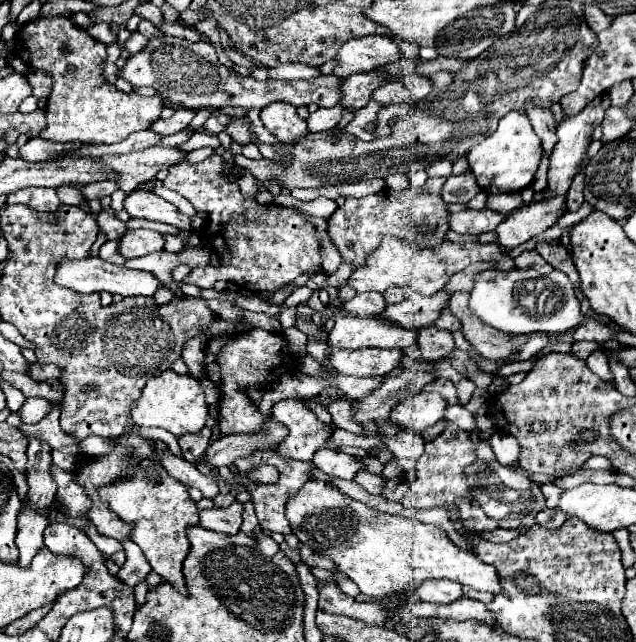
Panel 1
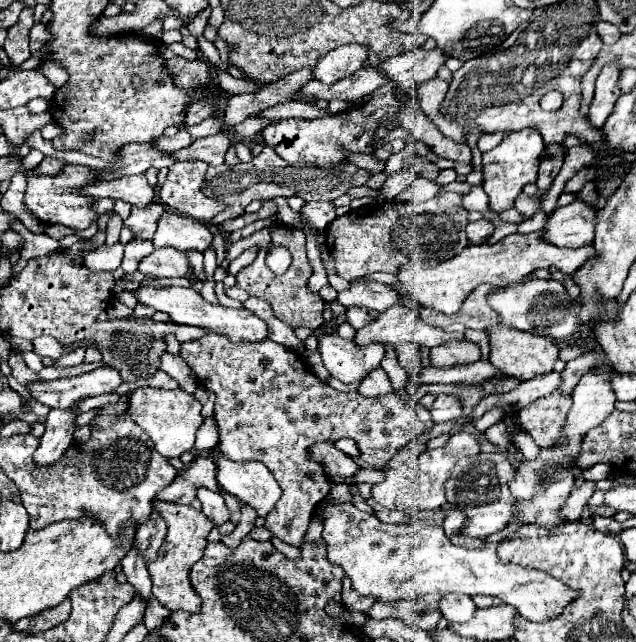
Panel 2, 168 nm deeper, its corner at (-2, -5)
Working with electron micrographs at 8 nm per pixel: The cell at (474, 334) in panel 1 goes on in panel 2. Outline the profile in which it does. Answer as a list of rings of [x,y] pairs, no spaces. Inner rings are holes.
[[[496,324],[488,332],[490,336],[490,362],[502,370],[506,376],[512,376],[516,380],[530,380],[538,374],[550,374],[554,372],[554,362],[558,360],[558,346],[542,336],[520,332],[514,328],[508,328],[504,324]]]

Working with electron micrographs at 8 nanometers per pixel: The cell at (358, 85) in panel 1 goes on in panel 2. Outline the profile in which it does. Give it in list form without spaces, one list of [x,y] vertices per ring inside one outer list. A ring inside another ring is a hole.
[[[418,48],[404,52],[402,56],[388,58],[384,64],[378,66],[378,70],[388,74],[388,78],[396,84],[398,94],[408,94],[414,86],[432,80],[448,58],[450,54],[446,50]]]

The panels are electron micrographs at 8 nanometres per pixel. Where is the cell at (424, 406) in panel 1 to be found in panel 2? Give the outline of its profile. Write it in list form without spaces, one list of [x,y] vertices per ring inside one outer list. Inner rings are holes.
[[[440,394],[430,410],[432,420],[438,422],[448,422],[448,420],[456,420],[462,416],[462,400],[454,394]]]

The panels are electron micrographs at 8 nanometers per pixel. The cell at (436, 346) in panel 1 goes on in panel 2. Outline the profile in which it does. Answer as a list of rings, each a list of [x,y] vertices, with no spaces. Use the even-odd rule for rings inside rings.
[[[452,340],[442,344],[440,348],[430,350],[430,360],[434,366],[450,368],[450,366],[460,366],[460,364],[470,364],[480,360],[480,346],[468,340]]]

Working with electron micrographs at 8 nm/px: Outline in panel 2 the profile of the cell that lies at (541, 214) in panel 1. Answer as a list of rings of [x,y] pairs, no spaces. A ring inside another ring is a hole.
[[[578,198],[572,204],[558,208],[552,216],[548,216],[546,240],[566,248],[590,246],[594,240],[596,212],[598,210],[594,206]]]

